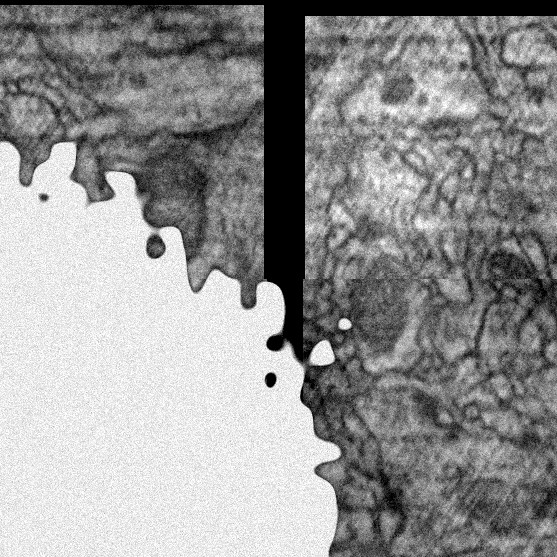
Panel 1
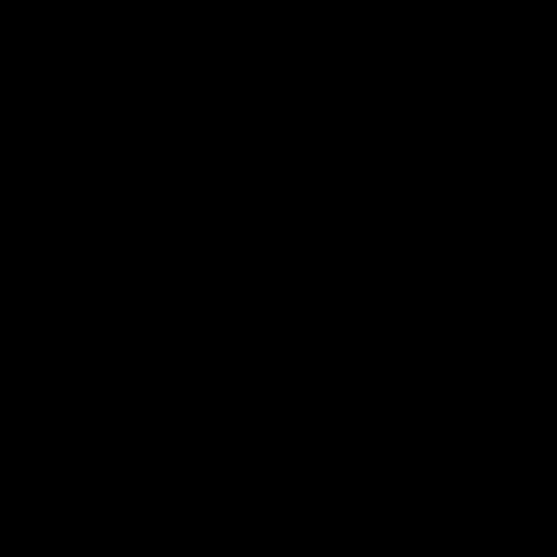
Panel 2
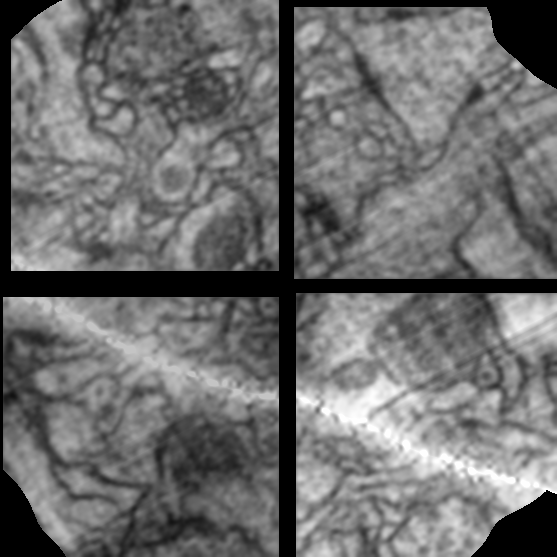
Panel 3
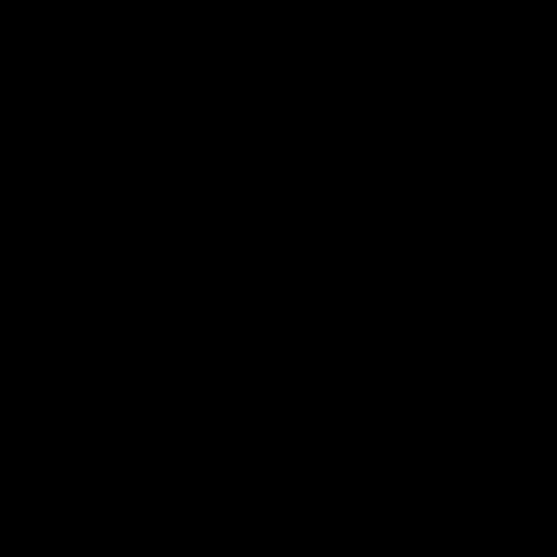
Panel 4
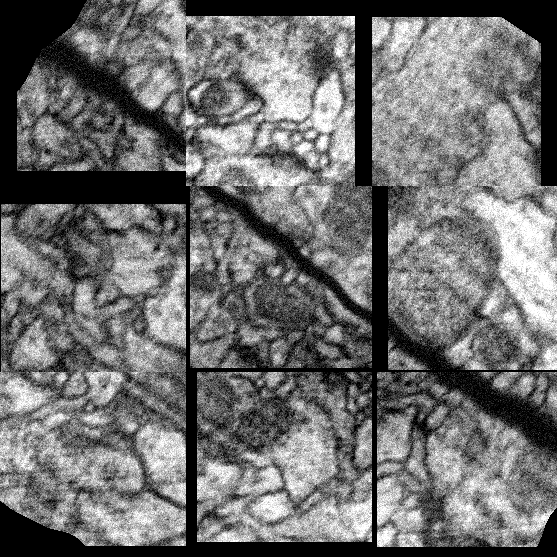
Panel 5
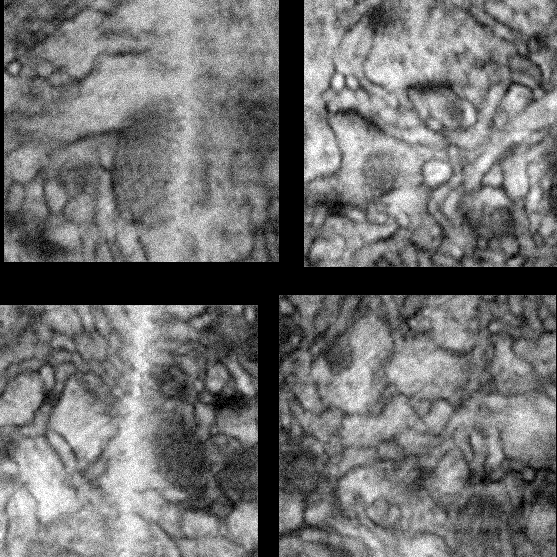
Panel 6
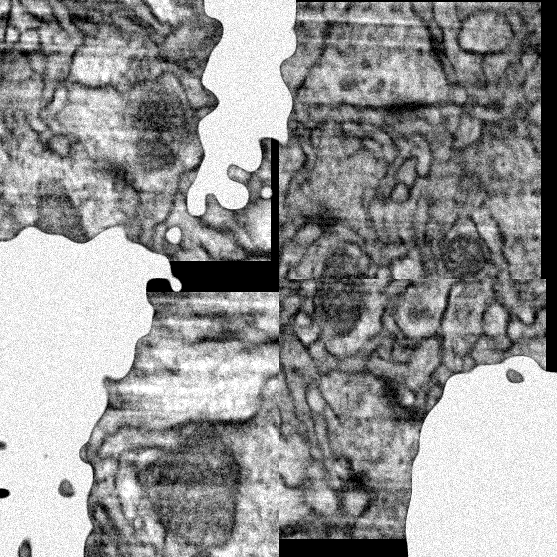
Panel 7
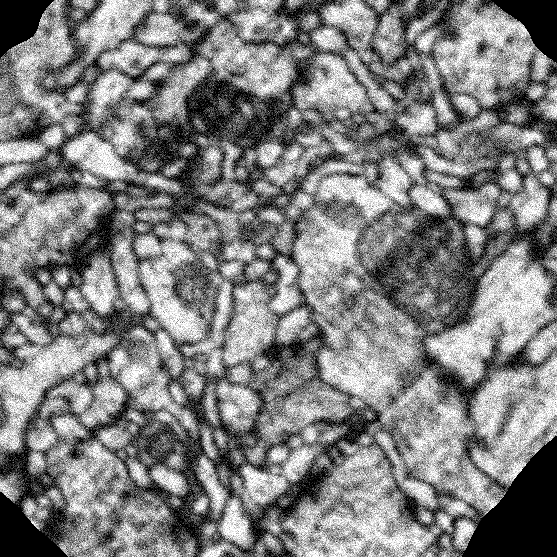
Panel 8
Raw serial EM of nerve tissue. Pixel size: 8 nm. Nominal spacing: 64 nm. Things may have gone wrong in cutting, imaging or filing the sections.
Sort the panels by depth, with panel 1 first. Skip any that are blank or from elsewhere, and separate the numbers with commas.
1, 7, 3, 8, 6, 5

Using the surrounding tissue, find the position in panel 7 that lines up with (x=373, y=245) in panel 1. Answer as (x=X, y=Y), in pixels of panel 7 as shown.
(x=331, y=230)

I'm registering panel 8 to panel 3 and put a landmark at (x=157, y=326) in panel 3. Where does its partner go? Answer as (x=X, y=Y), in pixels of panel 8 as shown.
(x=153, y=230)

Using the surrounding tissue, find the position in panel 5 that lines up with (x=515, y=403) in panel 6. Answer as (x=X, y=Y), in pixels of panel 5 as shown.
(x=28, y=241)

